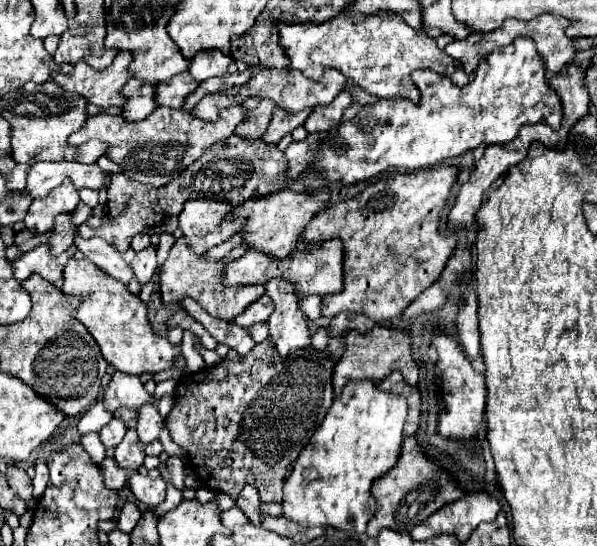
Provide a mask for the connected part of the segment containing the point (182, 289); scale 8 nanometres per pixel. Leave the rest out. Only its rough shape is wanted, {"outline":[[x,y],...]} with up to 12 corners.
{"outline":[[181,236],[163,264],[161,296],[185,296],[233,320],[265,286],[221,286],[229,258],[197,254]]}

